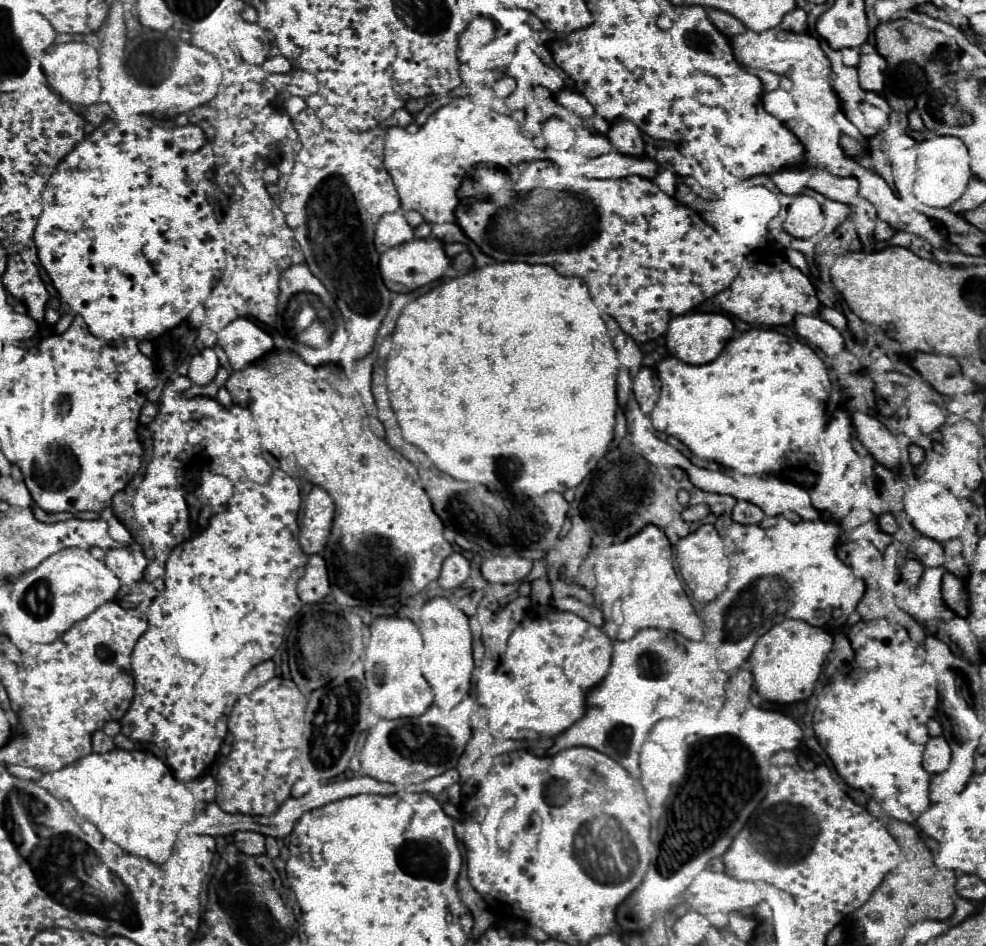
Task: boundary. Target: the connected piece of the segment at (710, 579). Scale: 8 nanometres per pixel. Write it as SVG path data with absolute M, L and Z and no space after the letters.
M702 524L694 532L684 536L676 546L676 558L680 564L680 572L684 570L682 572L684 582L688 584L688 588L692 590L692 596L700 604L714 602L714 598L718 598L718 594L722 594L722 590L726 590L728 568L730 568L728 554L724 548L724 536L712 524Z

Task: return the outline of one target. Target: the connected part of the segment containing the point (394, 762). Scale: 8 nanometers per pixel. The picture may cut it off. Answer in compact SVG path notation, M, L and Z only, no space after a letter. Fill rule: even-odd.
M464 698L450 712L438 710L438 706L428 706L424 714L414 718L380 718L370 730L370 736L360 752L362 774L372 776L382 782L392 782L398 788L406 788L416 782L430 780L458 766L468 742L472 740L472 698Z

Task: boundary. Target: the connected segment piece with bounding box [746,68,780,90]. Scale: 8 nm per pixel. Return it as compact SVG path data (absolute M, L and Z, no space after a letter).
M746 68L746 70L760 78L760 82L762 82L762 88L764 88L764 90L776 90L776 88L778 88L778 82L780 82L780 76L778 76L778 74L768 72L768 70L754 70L754 68L752 68L752 70L750 70L750 68Z

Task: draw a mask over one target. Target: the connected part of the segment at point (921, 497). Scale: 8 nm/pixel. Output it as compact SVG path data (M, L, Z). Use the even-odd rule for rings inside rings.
M912 484L906 494L904 494L904 512L910 520L910 524L926 538L932 538L936 542L948 542L952 538L958 538L968 522L968 514L960 502L960 498L956 498L948 488L944 486L930 486L930 484Z

